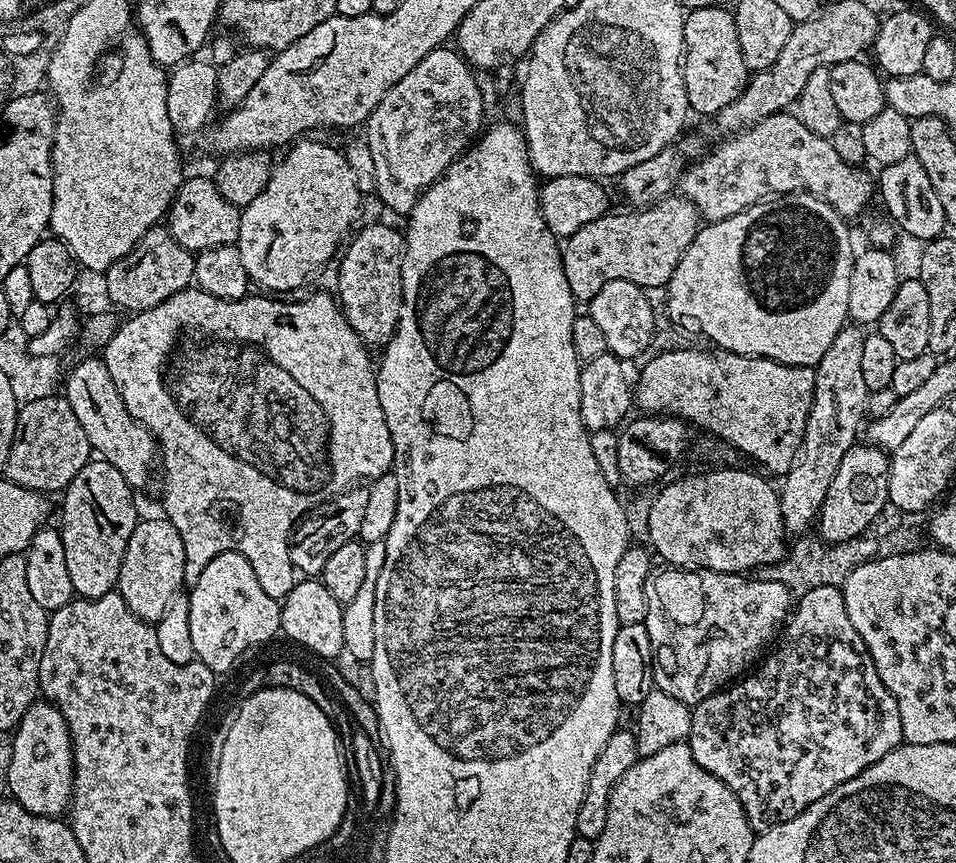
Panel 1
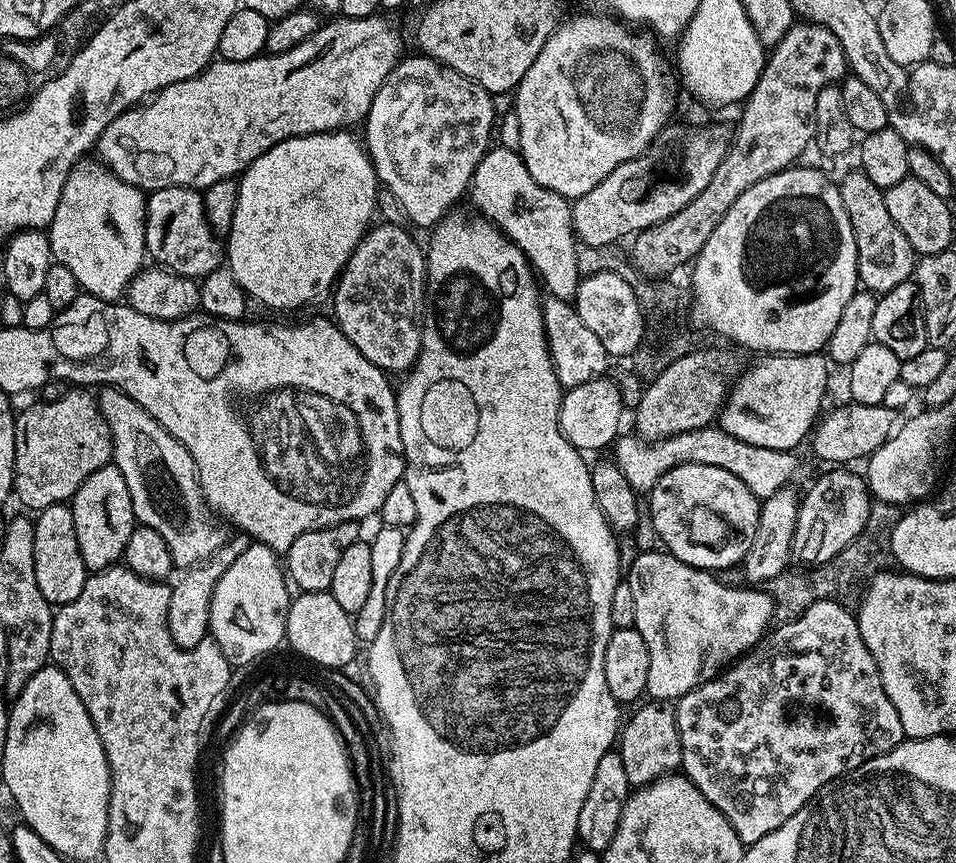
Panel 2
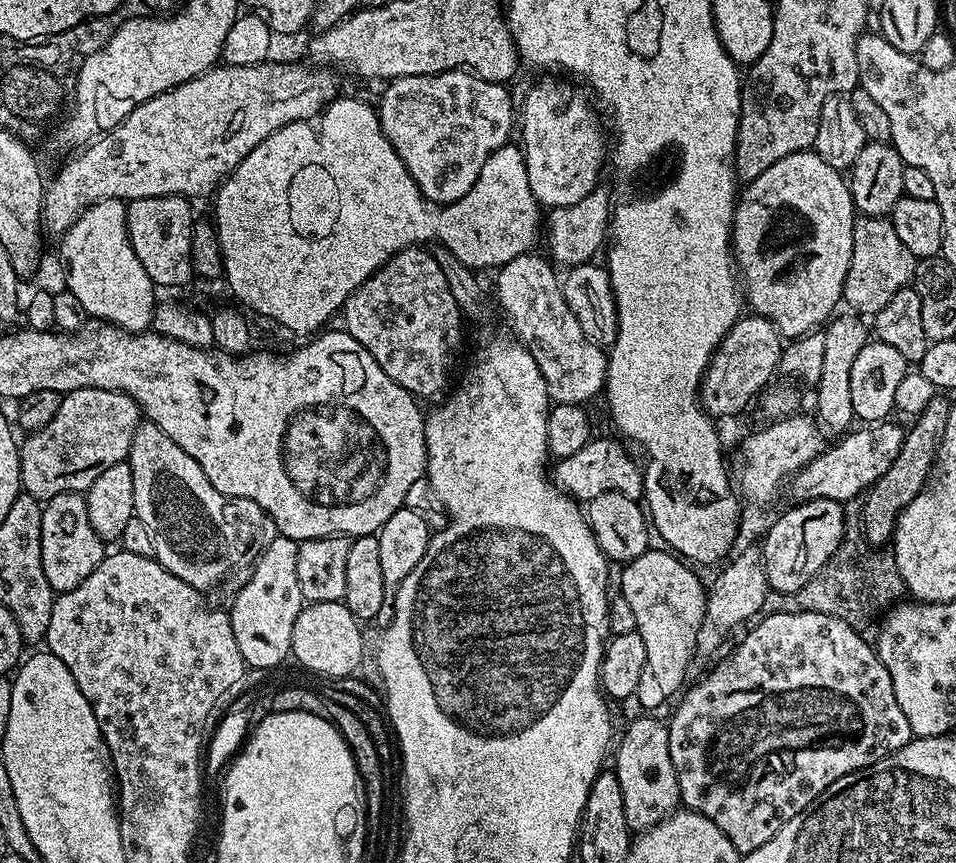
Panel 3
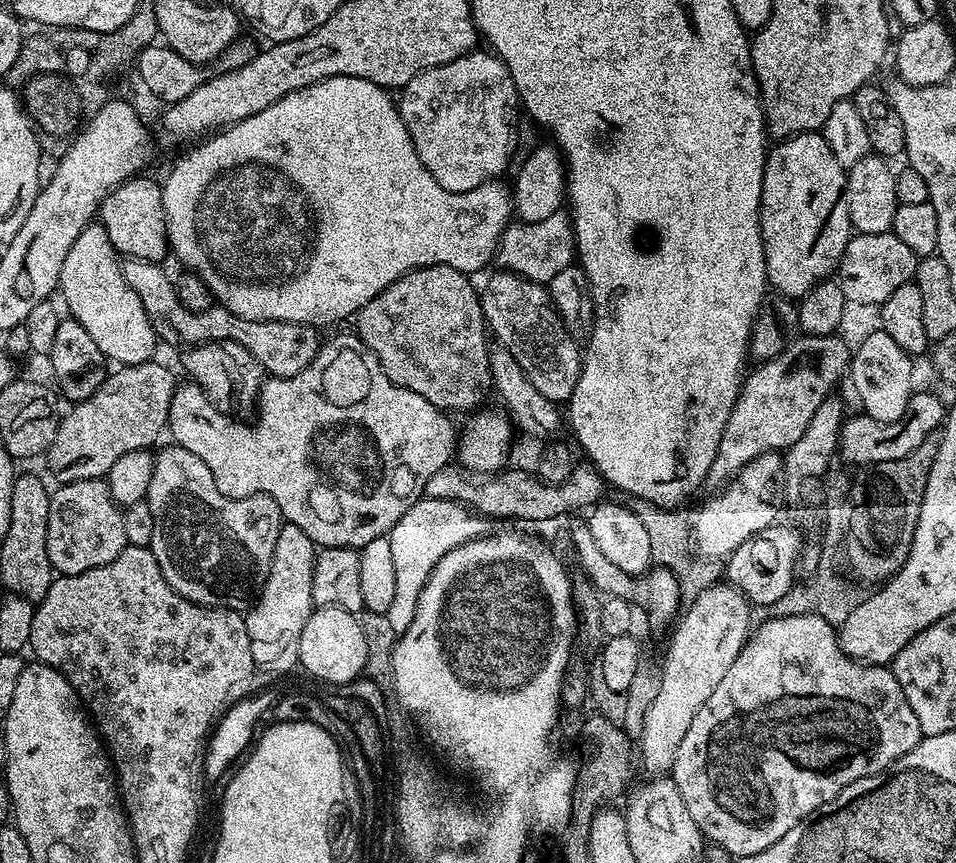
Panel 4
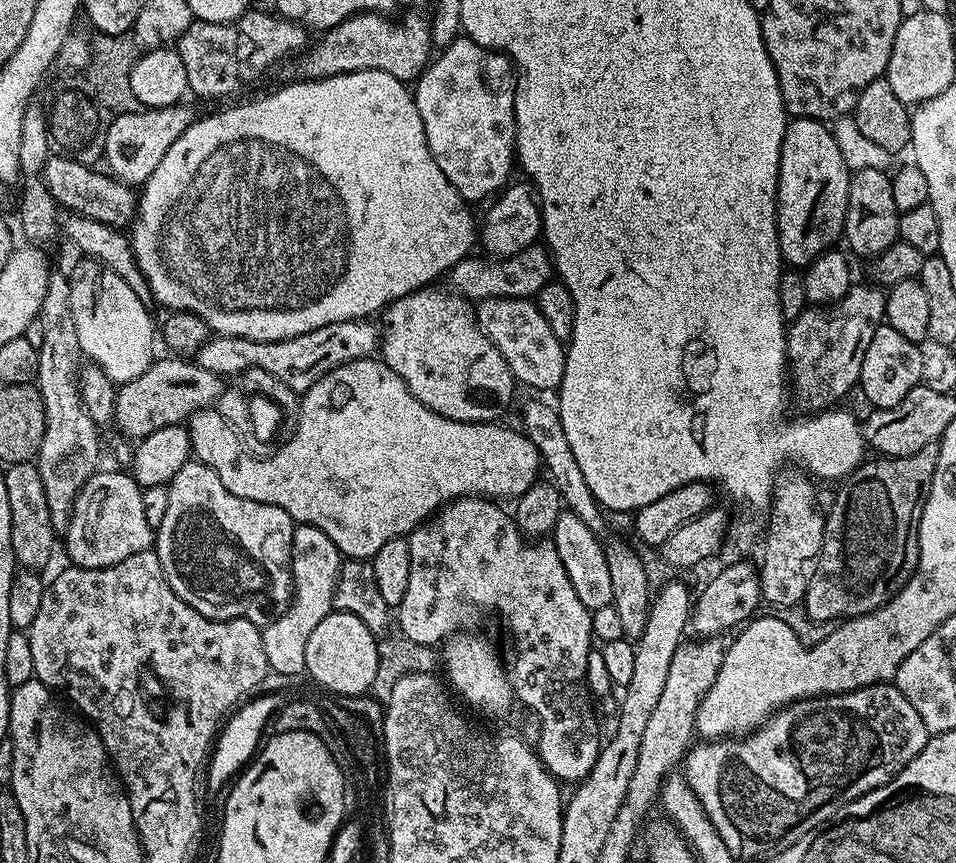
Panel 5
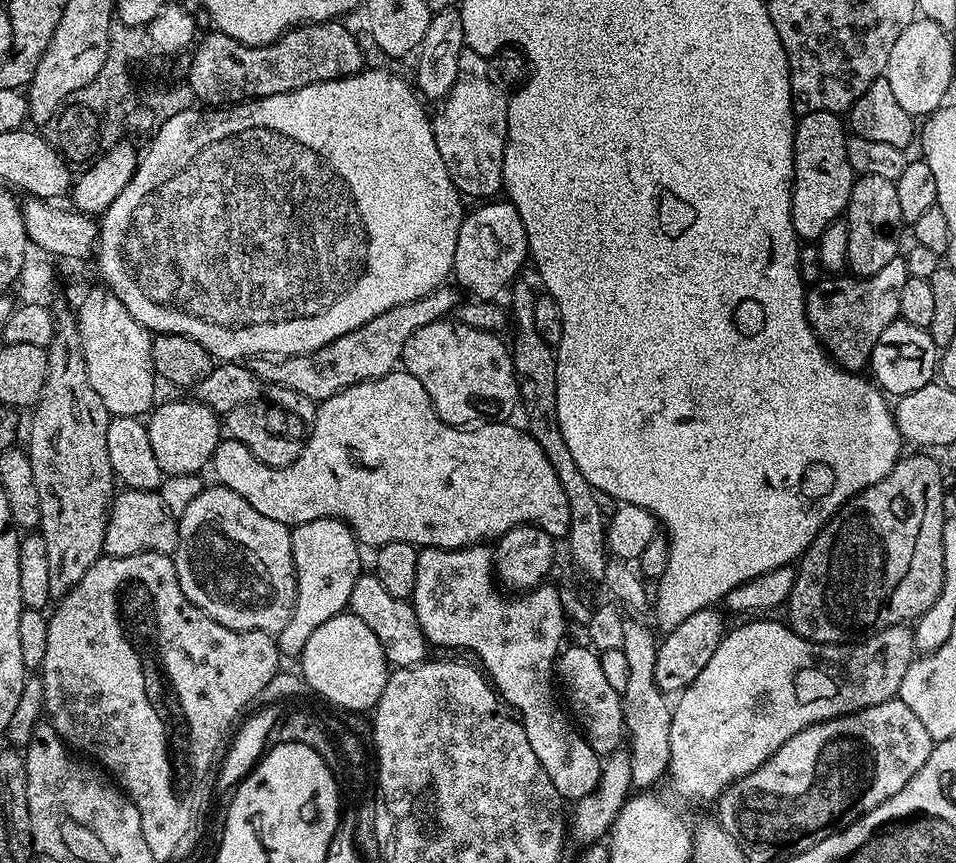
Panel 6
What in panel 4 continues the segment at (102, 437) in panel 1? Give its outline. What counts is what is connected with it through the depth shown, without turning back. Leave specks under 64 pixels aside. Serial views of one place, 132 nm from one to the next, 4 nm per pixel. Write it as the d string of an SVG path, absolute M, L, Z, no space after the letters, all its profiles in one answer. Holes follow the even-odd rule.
M181 444L169 445L155 453L154 474L146 497L150 514L154 514L154 538L150 545L154 558L170 587L190 602L243 613L252 607L270 574L282 523L278 502L259 494L246 498L224 496L214 483L216 476L210 474L210 466L206 466L202 458L190 454Z

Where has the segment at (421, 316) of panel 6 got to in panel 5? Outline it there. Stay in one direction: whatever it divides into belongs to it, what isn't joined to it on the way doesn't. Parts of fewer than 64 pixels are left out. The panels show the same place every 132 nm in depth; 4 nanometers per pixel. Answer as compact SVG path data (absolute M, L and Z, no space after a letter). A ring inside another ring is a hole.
M533 246L522 250L513 256L479 260L476 254L469 254L459 260L446 273L451 287L464 299L473 302L489 300L490 298L534 298L553 279L554 265L552 257L544 246ZM368 318L330 322L326 326L318 326L318 330L310 330L306 334L298 334L294 338L274 342L213 335L196 349L194 362L202 370L210 370L221 378L239 377L240 373L245 372L247 368L266 370L274 374L274 378L286 382L286 386L290 386L297 394L303 394L310 386L314 386L314 382L330 374L338 366L355 360L369 359L379 349L382 332L372 323L373 321Z

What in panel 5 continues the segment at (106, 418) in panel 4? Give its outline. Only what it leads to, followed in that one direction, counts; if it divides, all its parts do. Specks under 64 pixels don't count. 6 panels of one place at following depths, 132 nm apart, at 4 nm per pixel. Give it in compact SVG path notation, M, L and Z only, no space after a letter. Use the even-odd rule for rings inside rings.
M188 358L168 359L172 360L157 359L138 378L119 385L114 424L126 435L143 438L162 430L162 426L184 424L200 408L213 407L224 391L225 381L218 374L202 370Z

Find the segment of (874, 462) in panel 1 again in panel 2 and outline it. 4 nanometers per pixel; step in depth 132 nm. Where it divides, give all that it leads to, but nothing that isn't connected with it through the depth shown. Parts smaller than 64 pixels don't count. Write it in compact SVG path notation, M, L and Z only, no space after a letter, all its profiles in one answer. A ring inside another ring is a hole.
M836 466L831 470L824 471L828 472L822 473L809 486L808 493L803 493L798 512L798 522L794 530L792 560L796 562L801 560L802 563L808 564L804 566L819 566L830 562L830 558L834 558L847 544L854 542L854 538L858 538L862 526L866 526L866 518L874 507L874 497L868 490L867 479L861 473L859 476L856 472L848 472L852 470L844 466Z

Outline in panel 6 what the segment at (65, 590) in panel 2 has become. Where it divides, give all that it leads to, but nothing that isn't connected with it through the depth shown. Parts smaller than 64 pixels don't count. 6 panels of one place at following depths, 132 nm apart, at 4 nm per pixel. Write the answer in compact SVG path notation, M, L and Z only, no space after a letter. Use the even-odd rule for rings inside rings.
M120 490L112 497L108 509L108 525L104 535L104 552L109 556L133 556L139 552L163 552L171 554L178 546L177 517L162 506L156 492Z

